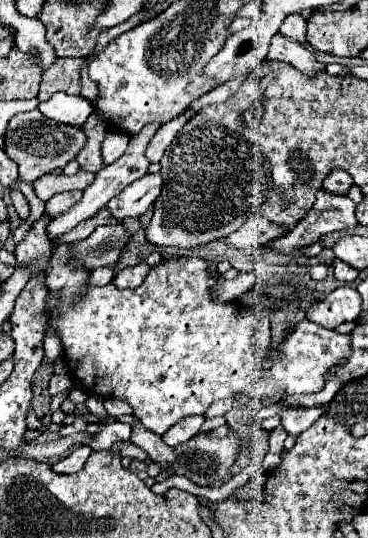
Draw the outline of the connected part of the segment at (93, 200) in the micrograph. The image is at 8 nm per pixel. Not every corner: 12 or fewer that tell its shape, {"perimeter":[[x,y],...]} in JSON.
{"perimeter":[[160,126],[130,138],[96,174],[82,200],[46,226],[50,242],[98,214],[148,172],[144,150]]}

